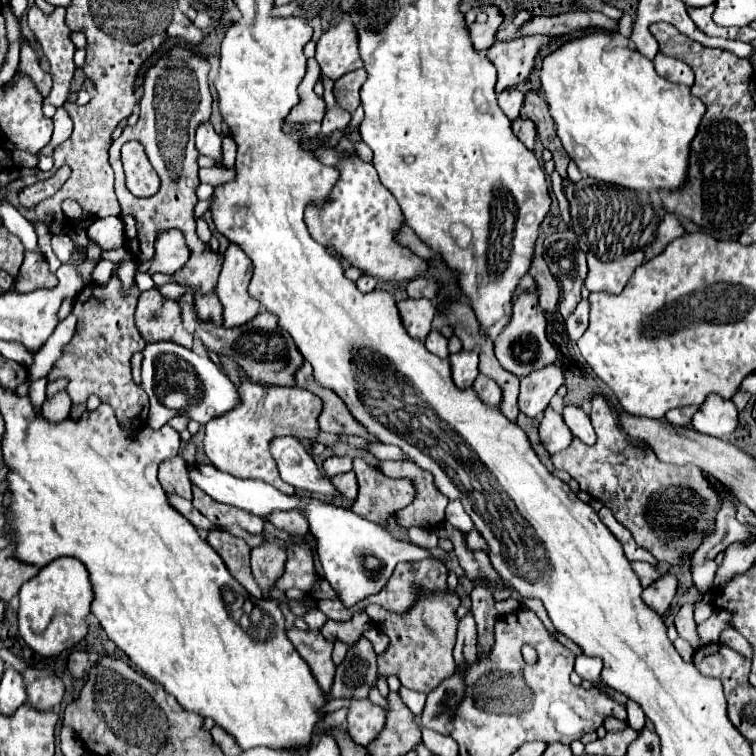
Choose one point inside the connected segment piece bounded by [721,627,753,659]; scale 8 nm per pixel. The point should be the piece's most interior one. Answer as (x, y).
(731, 637)

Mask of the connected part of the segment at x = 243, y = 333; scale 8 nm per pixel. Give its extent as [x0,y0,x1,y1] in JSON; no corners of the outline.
[177,292,303,386]

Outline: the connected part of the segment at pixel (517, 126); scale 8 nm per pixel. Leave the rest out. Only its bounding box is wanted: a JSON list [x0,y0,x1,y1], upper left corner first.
[513,118,537,150]

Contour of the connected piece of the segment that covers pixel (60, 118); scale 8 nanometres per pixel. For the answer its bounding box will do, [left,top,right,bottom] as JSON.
[39,107,73,156]

